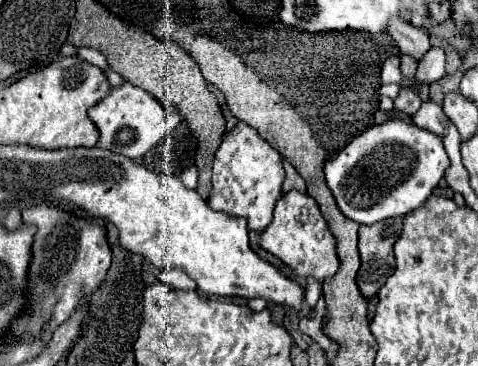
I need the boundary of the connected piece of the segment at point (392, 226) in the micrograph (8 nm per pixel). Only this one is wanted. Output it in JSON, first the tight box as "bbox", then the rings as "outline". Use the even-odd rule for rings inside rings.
{"bbox":[356,216,404,298],"outline":[[[404,216],[380,220],[376,224],[362,224],[358,230],[358,252],[360,252],[360,270],[356,284],[366,298],[378,294],[388,276],[396,270],[394,242],[402,232]]]}

